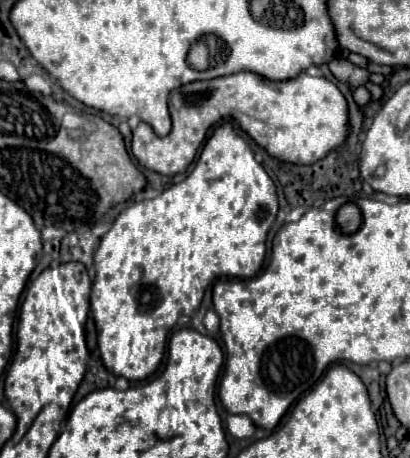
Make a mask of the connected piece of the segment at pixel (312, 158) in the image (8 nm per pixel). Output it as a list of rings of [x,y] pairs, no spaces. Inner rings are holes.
[[[241,71],[209,81],[193,81],[179,91],[185,95],[185,103],[181,109],[171,105],[173,129],[169,135],[155,135],[147,123],[139,123],[133,129],[131,153],[139,165],[161,175],[183,173],[195,159],[209,127],[225,117],[237,121],[269,155],[297,165],[311,165],[323,159],[331,149],[339,147],[349,133],[343,93],[329,79],[307,71],[287,81],[269,81],[257,73]]]

